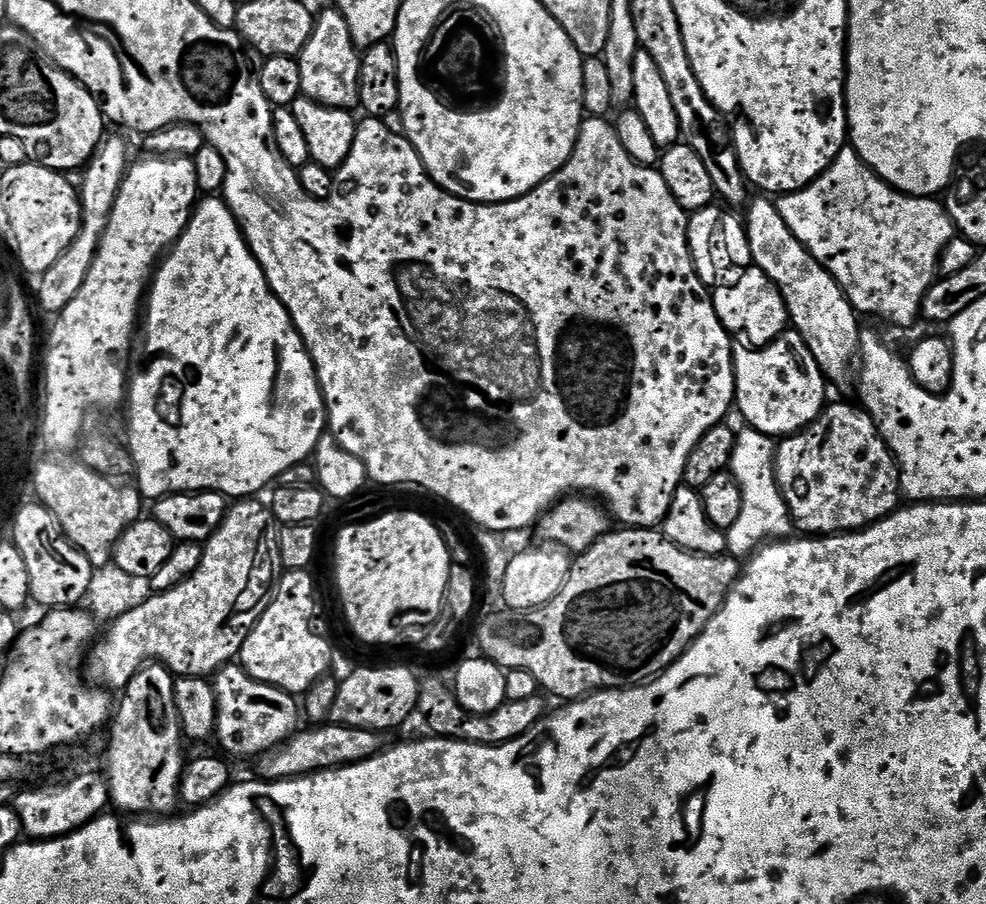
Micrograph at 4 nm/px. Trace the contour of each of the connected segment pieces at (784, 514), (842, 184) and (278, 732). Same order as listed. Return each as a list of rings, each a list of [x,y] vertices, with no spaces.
[[[744,426],[737,431],[730,471],[742,490],[742,515],[726,533],[727,551],[737,558],[747,557],[769,542],[793,535],[792,516],[776,481],[776,445],[773,437],[753,428]]]
[[[846,146],[814,183],[797,192],[783,193],[775,205],[782,214],[782,222],[790,226],[790,234],[839,282],[857,313],[867,317],[877,312],[900,328],[908,328],[921,319],[922,300],[938,279],[942,252],[957,235],[947,207],[939,199],[899,192],[868,167],[855,148]]]
[[[233,662],[215,673],[212,689],[216,695],[215,739],[232,756],[257,758],[264,752],[285,744],[295,736],[302,720],[302,708],[297,697],[278,690],[266,682],[258,682],[246,674],[239,663]]]

